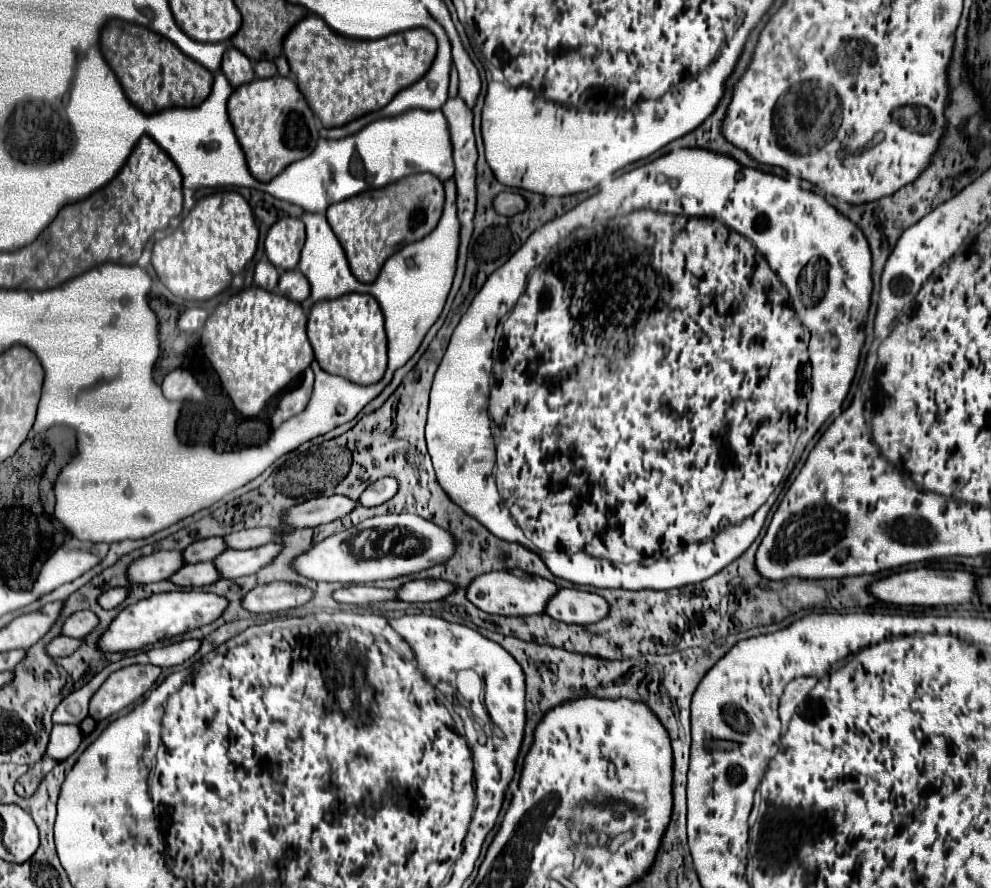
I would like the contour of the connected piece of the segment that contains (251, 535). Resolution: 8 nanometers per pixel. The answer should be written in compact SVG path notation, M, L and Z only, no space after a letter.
M243 529L225 535L223 541L227 549L253 549L273 541L273 537L275 537L273 529Z

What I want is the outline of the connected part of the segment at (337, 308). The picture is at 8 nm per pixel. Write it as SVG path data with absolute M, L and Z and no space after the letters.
M347 293L337 299L317 301L307 321L309 343L323 371L341 375L353 383L371 385L379 381L387 367L387 339L381 309L371 295Z

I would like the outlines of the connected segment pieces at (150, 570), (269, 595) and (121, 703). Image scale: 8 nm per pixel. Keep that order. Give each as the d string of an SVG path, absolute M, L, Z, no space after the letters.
M157 551L147 557L137 557L125 571L131 585L147 585L167 579L183 565L179 551Z
M275 581L267 585L257 585L255 589L251 589L241 599L241 607L249 613L277 613L277 611L307 603L311 595L313 593L307 587L285 583L285 581Z
M129 665L111 673L91 697L89 717L101 721L113 713L119 713L121 709L143 697L151 689L159 673L161 667L155 665Z

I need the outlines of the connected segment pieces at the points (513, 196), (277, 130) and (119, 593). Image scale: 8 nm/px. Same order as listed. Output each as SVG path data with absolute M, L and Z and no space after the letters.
M499 193L495 199L493 199L493 209L499 213L499 215L515 215L515 213L521 213L525 209L525 201L521 195L517 193Z
M289 77L253 79L237 87L227 101L227 113L243 147L247 167L259 181L271 181L289 163L307 157L319 141L317 119L297 89L297 83Z
M109 589L109 591L105 591L105 593L101 593L99 597L97 597L97 603L103 607L103 609L113 609L113 607L117 607L121 601L125 599L125 589Z

